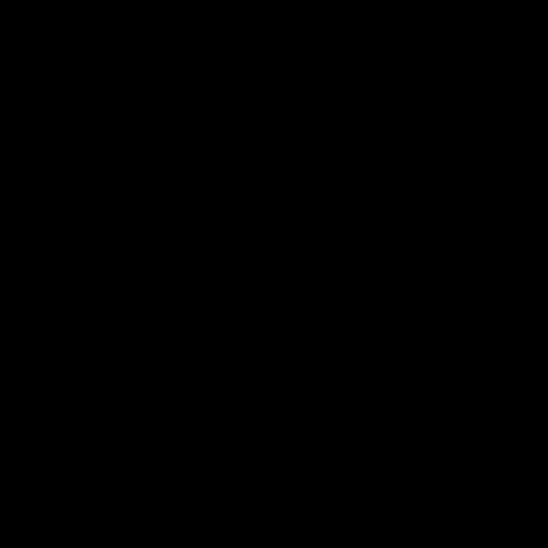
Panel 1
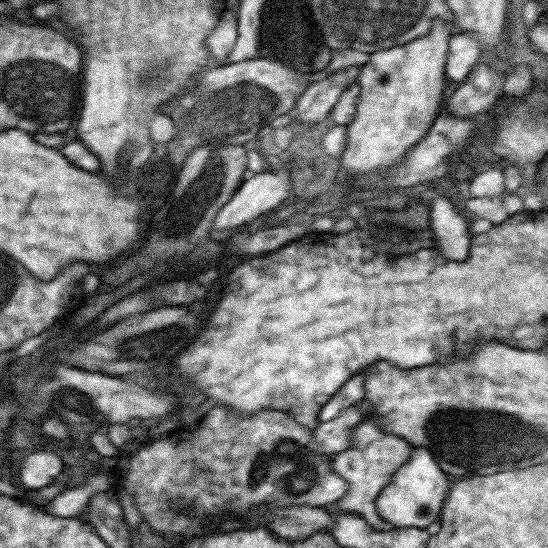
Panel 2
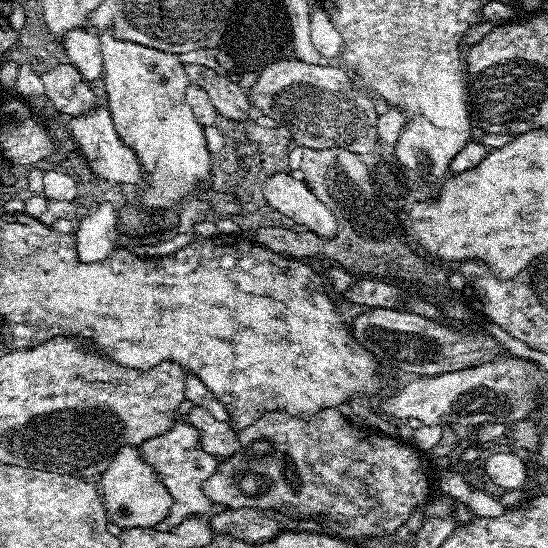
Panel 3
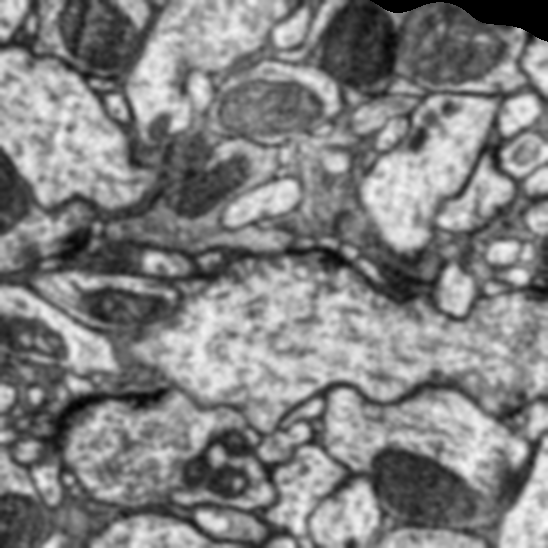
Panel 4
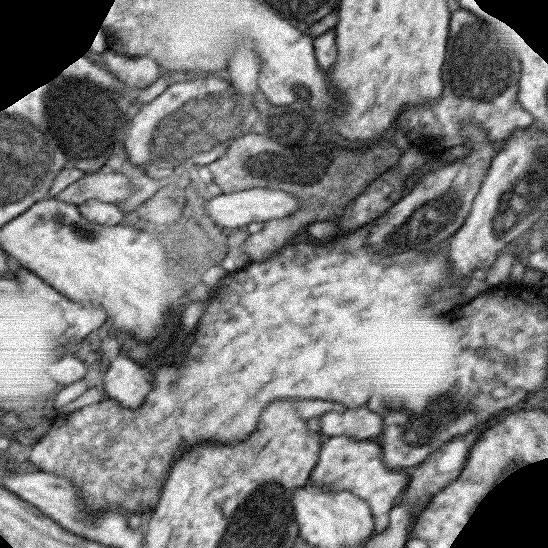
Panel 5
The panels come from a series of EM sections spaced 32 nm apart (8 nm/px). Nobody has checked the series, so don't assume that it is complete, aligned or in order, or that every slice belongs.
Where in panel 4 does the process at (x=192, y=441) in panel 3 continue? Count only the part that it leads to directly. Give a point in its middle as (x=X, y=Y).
(x=311, y=475)

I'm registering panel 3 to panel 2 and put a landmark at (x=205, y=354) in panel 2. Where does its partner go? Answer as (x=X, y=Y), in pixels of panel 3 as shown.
(x=342, y=354)

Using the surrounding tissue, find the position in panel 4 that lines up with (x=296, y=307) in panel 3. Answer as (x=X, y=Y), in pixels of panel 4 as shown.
(x=243, y=299)

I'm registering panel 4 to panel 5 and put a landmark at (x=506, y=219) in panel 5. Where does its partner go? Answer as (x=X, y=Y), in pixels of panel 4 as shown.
(x=45, y=345)

